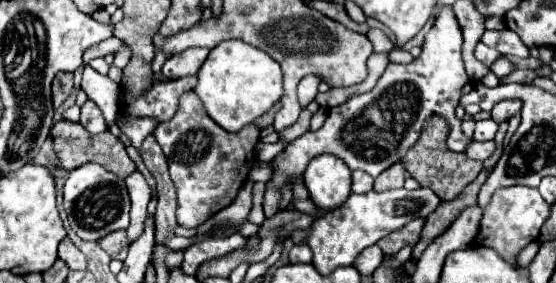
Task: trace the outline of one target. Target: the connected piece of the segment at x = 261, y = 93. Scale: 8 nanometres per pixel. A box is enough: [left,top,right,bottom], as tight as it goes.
[194,41,282,131]

